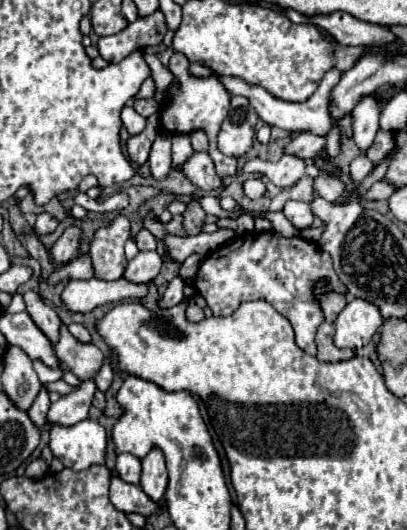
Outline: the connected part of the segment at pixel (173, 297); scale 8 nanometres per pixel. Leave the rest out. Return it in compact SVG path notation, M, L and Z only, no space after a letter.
M175 277L175 279L167 285L167 289L165 289L159 305L161 305L161 307L173 307L173 305L181 303L181 299L183 299L183 287L185 287L185 283L181 281L181 277Z

